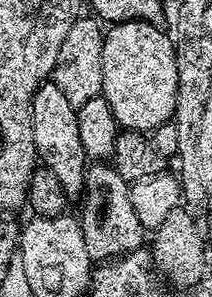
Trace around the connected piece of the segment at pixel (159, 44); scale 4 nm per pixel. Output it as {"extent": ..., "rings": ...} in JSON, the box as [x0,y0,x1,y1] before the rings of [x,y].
{"extent":[101,22,177,132],"rings":[[[121,22],[105,30],[101,92],[121,130],[152,132],[173,117],[177,87],[174,39],[164,32],[147,22]]]}

